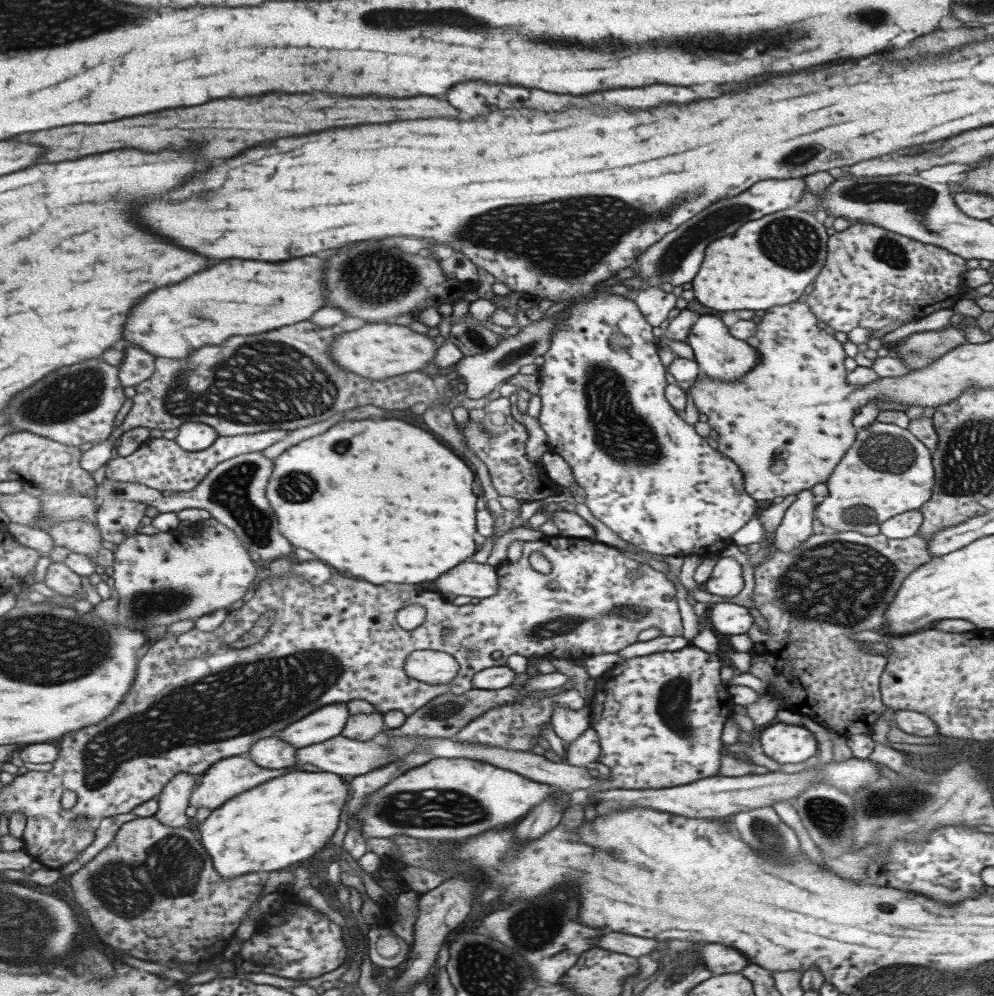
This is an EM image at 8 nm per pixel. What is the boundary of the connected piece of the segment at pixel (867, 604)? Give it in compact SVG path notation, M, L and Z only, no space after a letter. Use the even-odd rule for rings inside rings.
M855 530L855 531L845 531L845 532L843 532L843 531L841 531L841 532L837 532L837 533L835 533L835 532L834 532L834 533L831 533L831 534L822 534L822 533L819 533L819 534L812 534L812 535L811 535L811 536L809 536L809 538L806 538L806 539L805 539L805 540L804 540L804 541L803 541L803 542L800 542L800 543L799 543L799 544L798 544L798 545L797 545L797 546L795 546L795 548L792 548L792 549L791 549L791 550L789 550L789 552L781 552L781 551L775 551L775 550L774 550L774 551L773 551L773 552L772 552L772 553L771 553L771 554L770 554L770 555L769 555L769 556L767 556L767 558L765 558L765 560L763 560L763 562L760 562L760 563L759 563L759 564L758 564L758 565L755 565L755 566L754 566L754 571L753 571L753 574L752 574L752 579L753 579L753 582L754 582L754 585L753 585L753 588L752 588L752 590L751 590L751 592L750 592L750 599L751 599L751 600L752 600L752 601L753 601L753 602L754 602L754 608L755 608L755 609L756 609L756 610L757 610L757 611L758 611L758 613L759 613L759 614L760 614L760 615L761 615L761 616L762 616L762 617L763 617L763 618L764 618L764 619L765 619L765 622L767 622L767 624L766 624L766 625L767 625L767 630L766 630L766 631L762 631L762 630L761 630L761 629L760 629L760 628L759 628L759 627L758 627L758 626L757 626L757 625L756 625L756 624L755 624L755 623L753 623L753 624L752 624L752 625L751 625L751 626L750 626L750 627L749 627L749 630L748 630L748 631L747 631L747 632L746 632L746 634L748 634L748 637L749 637L749 638L750 638L750 640L751 640L751 642L752 642L752 644L751 644L751 648L750 648L750 649L749 649L749 650L748 650L748 652L747 652L747 653L748 653L748 655L749 655L749 658L751 658L751 666L749 666L749 668L747 668L747 670L746 670L746 672L748 672L748 673L749 673L749 674L751 674L751 676L755 676L755 678L759 678L759 680L762 680L762 681L763 681L763 682L765 682L765 684L767 684L767 690L766 690L766 694L769 694L769 695L770 695L770 696L772 696L772 697L773 697L773 698L774 698L774 699L775 699L775 700L776 700L776 701L777 701L777 704L778 704L778 706L781 706L781 708L785 708L785 710L791 710L791 712L796 712L796 713L797 713L797 714L799 714L799 715L800 715L800 716L801 716L801 717L803 717L803 716L806 716L806 717L807 717L807 718L810 718L810 719L811 719L811 720L814 720L814 721L815 721L815 722L818 722L818 723L819 723L819 724L820 724L820 725L822 725L822 726L823 726L823 727L826 727L826 728L827 728L827 729L830 729L830 730L831 730L831 731L833 731L833 732L834 732L834 733L835 733L835 734L838 734L838 735L839 735L839 736L843 736L843 737L848 737L848 736L851 736L851 735L852 735L852 734L866 734L866 735L871 735L871 732L873 732L873 731L872 731L872 726L873 726L873 725L874 725L874 724L875 724L875 722L877 722L877 720L881 720L881 718L885 718L885 720L889 720L889 724L890 724L890 726L891 726L891 727L892 727L892 726L896 726L896 724L895 724L895 721L894 721L894 710L893 710L893 709L890 709L890 708L889 708L889 707L886 707L886 706L885 706L885 705L884 705L884 704L883 704L883 701L882 701L882 700L881 700L881 697L880 697L880 690L879 690L879 689L878 689L878 680L879 680L879 677L880 677L880 674L881 674L881 673L882 673L882 670L883 670L883 667L885 667L885 664L886 664L886 659L885 659L885 658L883 658L883 656L881 656L881 654L877 654L877 653L874 653L874 652L873 652L873 651L871 651L871 650L867 650L867 648L865 648L865 646L863 646L863 642L859 642L859 641L857 641L857 640L854 640L854 639L853 639L853 637L852 637L852 636L853 636L853 634L855 634L855 632L861 632L861 630L877 630L877 628L881 628L881 626L883 626L883 622L885 622L885 618L883 618L883 614L885 614L885 606L889 606L889 600L893 600L893 594L895 594L895 592L896 592L896 590L897 590L897 588L899 588L899 587L900 587L900 586L901 586L901 583L902 583L902 580L903 580L903 579L904 579L904 578L905 578L905 577L906 577L906 576L907 576L907 575L908 575L908 574L909 574L909 573L910 573L910 572L913 572L913 569L915 569L915 568L917 568L917 567L918 567L918 566L919 566L919 565L920 565L920 564L925 564L925 563L926 563L926 562L929 562L929 561L930 561L930 560L931 560L931 559L932 559L932 557L933 557L933 556L931 556L931 555L930 555L930 552L929 552L929 551L928 551L928 546L927 546L927 545L926 545L926 541L927 541L927 540L926 540L926 539L923 539L923 538L922 538L922 537L919 537L919 536L918 536L918 535L917 535L917 534L915 534L915 535L913 535L913 536L910 536L910 537L909 537L909 538L904 538L904 539L890 539L890 538L887 538L887 537L886 537L886 536L883 536L883 535L882 535L882 534L881 534L881 533L877 533L877 534L876 534L876 535L873 535L873 536L871 536L871 535L867 535L867 536L865 536L865 535L862 535L862 531L860 531L860 530ZM786 664L789 664L789 666L791 666L791 669L790 669L790 670L789 670L789 674L787 674L787 676L784 676L784 675L783 675L783 674L782 674L782 673L781 673L781 670L783 670L783 667L784 667L784 666L785 666L785 665L786 665ZM777 676L783 676L783 678L785 678L785 680L786 680L786 681L787 681L787 684L789 684L789 688L787 688L787 691L782 691L782 690L780 690L780 689L776 689L776 687L775 687L775 686L774 686L774 685L773 685L773 683L772 683L772 681L771 681L771 680L773 680L773 678L777 678Z

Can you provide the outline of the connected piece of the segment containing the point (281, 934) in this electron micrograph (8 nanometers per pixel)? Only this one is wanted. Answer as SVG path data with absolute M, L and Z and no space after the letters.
M306 903L301 904L297 907L297 914L287 914L285 924L267 928L243 942L239 968L243 972L267 972L283 978L315 978L343 963L346 948L341 935L339 926L330 922L324 914Z

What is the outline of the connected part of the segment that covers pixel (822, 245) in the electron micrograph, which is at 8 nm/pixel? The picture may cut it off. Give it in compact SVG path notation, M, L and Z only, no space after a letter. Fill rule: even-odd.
M795 207L745 222L735 236L725 236L705 248L701 268L690 280L695 300L723 312L767 310L797 301L824 265L828 239L825 229L821 218Z

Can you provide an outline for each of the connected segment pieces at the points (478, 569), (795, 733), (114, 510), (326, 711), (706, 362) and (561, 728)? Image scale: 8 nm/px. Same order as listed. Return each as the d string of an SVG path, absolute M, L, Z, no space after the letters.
M461 562L457 568L441 574L433 586L443 596L469 596L484 599L497 590L497 575L494 567L487 563Z
M775 723L757 737L765 756L779 764L801 764L818 749L813 733L801 724Z
M115 498L104 501L98 508L98 524L108 546L116 547L126 538L137 535L137 528L143 526L148 504Z
M327 704L283 728L279 732L279 738L289 742L291 746L303 748L339 734L345 720L347 720L345 704Z
M710 314L698 315L698 319L689 329L686 343L691 347L694 361L701 368L701 372L709 379L733 381L743 377L758 363L758 352L747 341L733 338L728 328L723 326L723 321Z
M554 706L550 726L566 745L590 727L590 711L573 711L562 706Z

